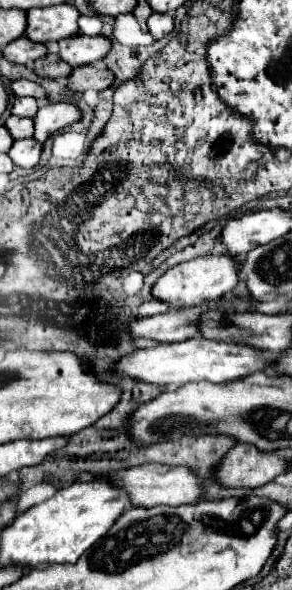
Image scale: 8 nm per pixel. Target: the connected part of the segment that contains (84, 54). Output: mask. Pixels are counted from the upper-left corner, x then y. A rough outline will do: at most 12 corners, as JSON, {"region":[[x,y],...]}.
{"region":[[75,35],[59,43],[59,57],[71,67],[101,61],[111,41]]}

